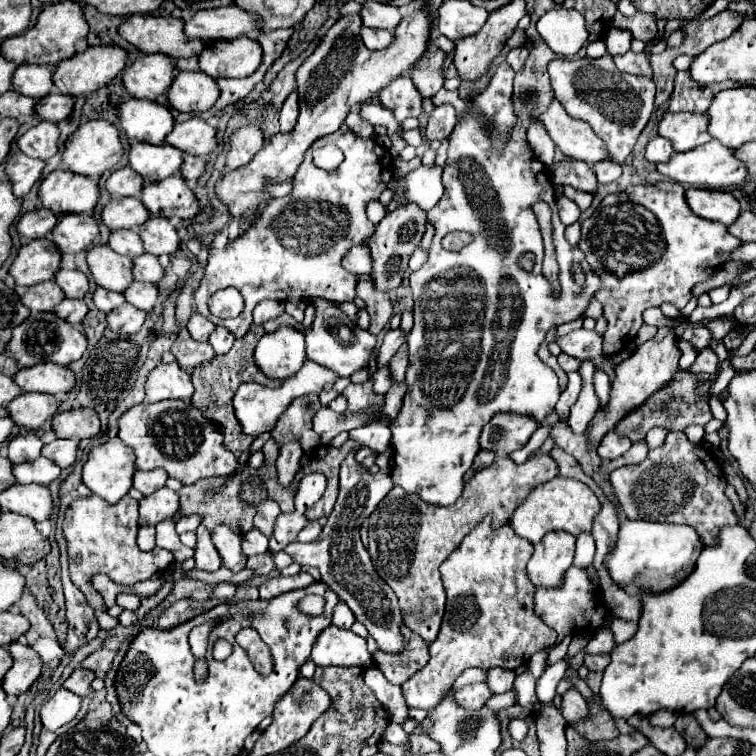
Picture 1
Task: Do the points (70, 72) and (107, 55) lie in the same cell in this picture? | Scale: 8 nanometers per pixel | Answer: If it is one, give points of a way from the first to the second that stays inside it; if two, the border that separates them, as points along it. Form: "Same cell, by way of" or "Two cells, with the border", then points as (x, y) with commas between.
Same cell, by way of (91, 74)

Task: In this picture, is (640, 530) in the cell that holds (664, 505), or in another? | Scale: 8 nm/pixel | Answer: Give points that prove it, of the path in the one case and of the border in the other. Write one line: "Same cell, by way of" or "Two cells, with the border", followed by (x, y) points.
Two cells, with the border (623, 518), (632, 521), (646, 520), (691, 526), (699, 534), (704, 546)

